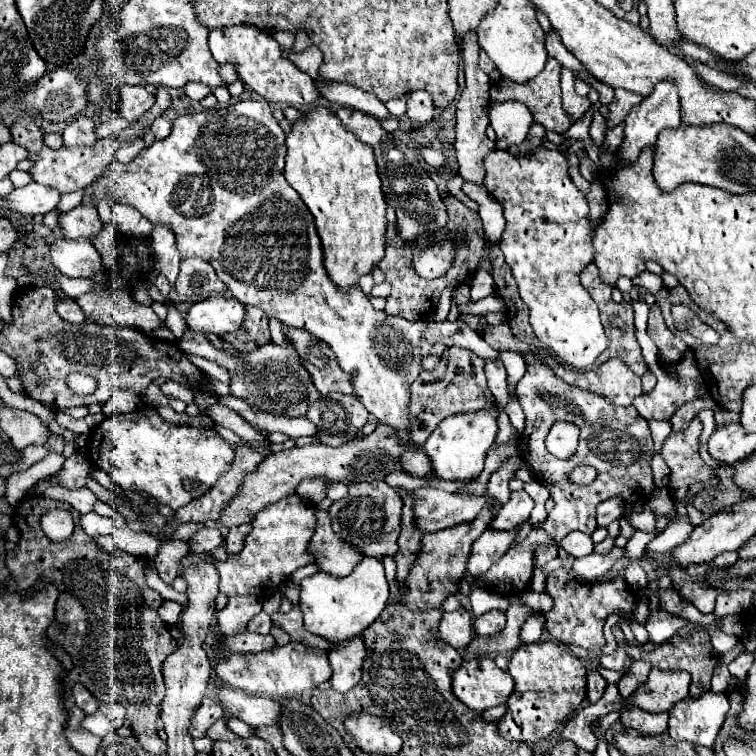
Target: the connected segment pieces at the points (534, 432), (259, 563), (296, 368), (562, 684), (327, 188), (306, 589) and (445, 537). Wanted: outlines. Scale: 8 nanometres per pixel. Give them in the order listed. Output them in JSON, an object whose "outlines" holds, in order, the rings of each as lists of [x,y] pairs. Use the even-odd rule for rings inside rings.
{"outlines":[[[[524,353],[524,359],[528,369],[516,385],[516,395],[526,415],[526,429],[520,437],[520,453],[528,467],[532,467],[536,481],[542,483],[554,499],[554,507],[540,523],[540,527],[555,541],[560,541],[574,529],[580,529],[582,533],[590,535],[594,531],[594,509],[598,503],[612,497],[618,497],[624,503],[636,503],[636,495],[640,499],[648,499],[654,493],[656,485],[648,461],[654,451],[648,421],[640,417],[634,405],[620,407],[602,395],[560,381],[538,359],[538,355]],[[556,421],[572,421],[580,425],[580,445],[570,459],[558,459],[546,449],[546,435]],[[574,465],[596,467],[596,481],[586,487],[572,485],[566,473]]],[[[298,495],[286,497],[276,505],[268,505],[256,513],[252,531],[246,535],[244,549],[236,555],[228,555],[226,561],[218,561],[209,553],[189,553],[181,564],[190,566],[200,562],[209,562],[220,573],[220,593],[232,595],[254,595],[264,597],[270,587],[278,585],[278,579],[288,579],[298,567],[310,565],[312,557],[308,553],[308,543],[316,529],[316,513],[312,505]]],[[[190,329],[184,331],[184,335],[176,341],[176,345],[190,355],[200,355],[206,357],[210,361],[216,361],[218,365],[226,367],[232,373],[232,381],[230,381],[230,389],[232,395],[242,397],[246,401],[252,401],[256,405],[260,405],[266,411],[274,411],[274,413],[286,413],[290,417],[298,417],[298,415],[306,415],[306,407],[312,399],[320,397],[316,393],[316,387],[312,385],[312,379],[308,377],[308,371],[298,363],[296,351],[294,347],[278,347],[278,345],[264,345],[258,351],[252,353],[242,353],[238,357],[228,357],[226,353],[214,349],[208,339],[200,333],[194,333]]],[[[538,641],[522,645],[514,651],[508,663],[508,673],[514,679],[514,691],[506,701],[504,717],[496,721],[502,737],[508,739],[536,743],[548,737],[586,697],[584,663],[562,643]]],[[[314,107],[292,123],[286,149],[284,177],[314,215],[328,275],[338,287],[356,285],[360,275],[382,261],[388,225],[386,199],[372,147],[348,131],[334,111]]],[[[364,557],[348,577],[336,579],[326,573],[316,573],[300,585],[300,611],[304,613],[304,627],[328,641],[348,641],[360,637],[362,631],[372,625],[386,607],[388,581],[384,577],[384,565],[376,557]]],[[[484,505],[480,515],[474,521],[452,525],[448,529],[432,531],[422,537],[422,549],[418,555],[418,563],[412,567],[412,573],[408,577],[408,591],[404,593],[404,601],[412,605],[412,609],[422,611],[426,607],[438,607],[442,601],[456,591],[458,581],[466,575],[466,559],[472,549],[472,541],[486,531],[488,521],[494,517],[494,505]]]]}

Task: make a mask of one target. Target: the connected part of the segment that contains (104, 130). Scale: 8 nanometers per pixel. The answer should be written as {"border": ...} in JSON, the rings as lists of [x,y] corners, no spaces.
{"border":[[[116,117],[106,123],[102,123],[102,125],[98,125],[98,127],[96,127],[96,137],[102,139],[102,137],[108,137],[108,135],[112,135],[112,133],[116,133],[116,131],[120,131],[120,129],[126,129],[129,126],[129,122],[120,117]]]}

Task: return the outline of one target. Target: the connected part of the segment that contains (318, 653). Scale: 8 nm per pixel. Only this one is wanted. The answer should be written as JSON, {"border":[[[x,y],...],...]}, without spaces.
{"border":[[[298,641],[262,653],[224,653],[216,659],[214,671],[220,677],[220,681],[228,687],[278,701],[282,701],[282,697],[304,695],[306,691],[328,681],[332,675],[332,669],[328,665],[328,651],[306,647]]]}

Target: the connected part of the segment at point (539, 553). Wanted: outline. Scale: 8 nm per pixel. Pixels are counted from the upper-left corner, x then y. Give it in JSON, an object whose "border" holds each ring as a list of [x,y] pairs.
{"border":[[[542,543],[534,549],[534,565],[544,567],[546,563],[558,557],[558,546],[555,543]]]}

